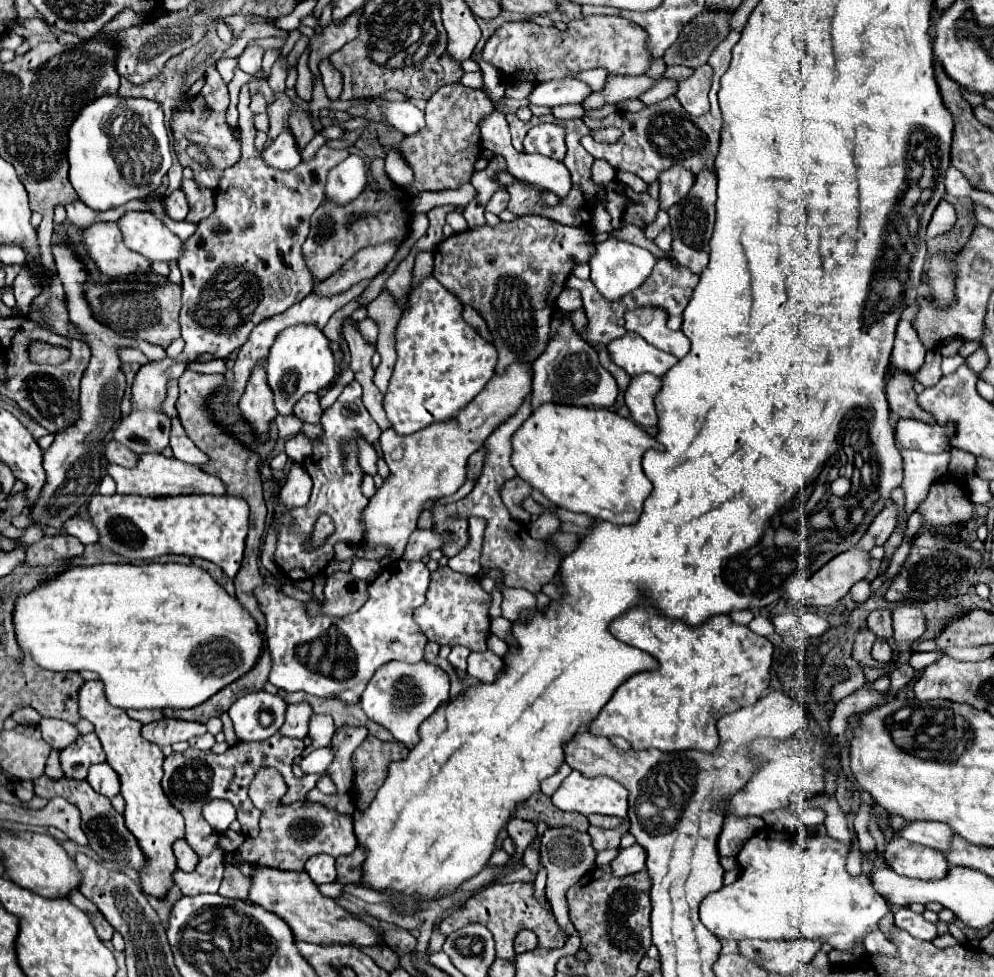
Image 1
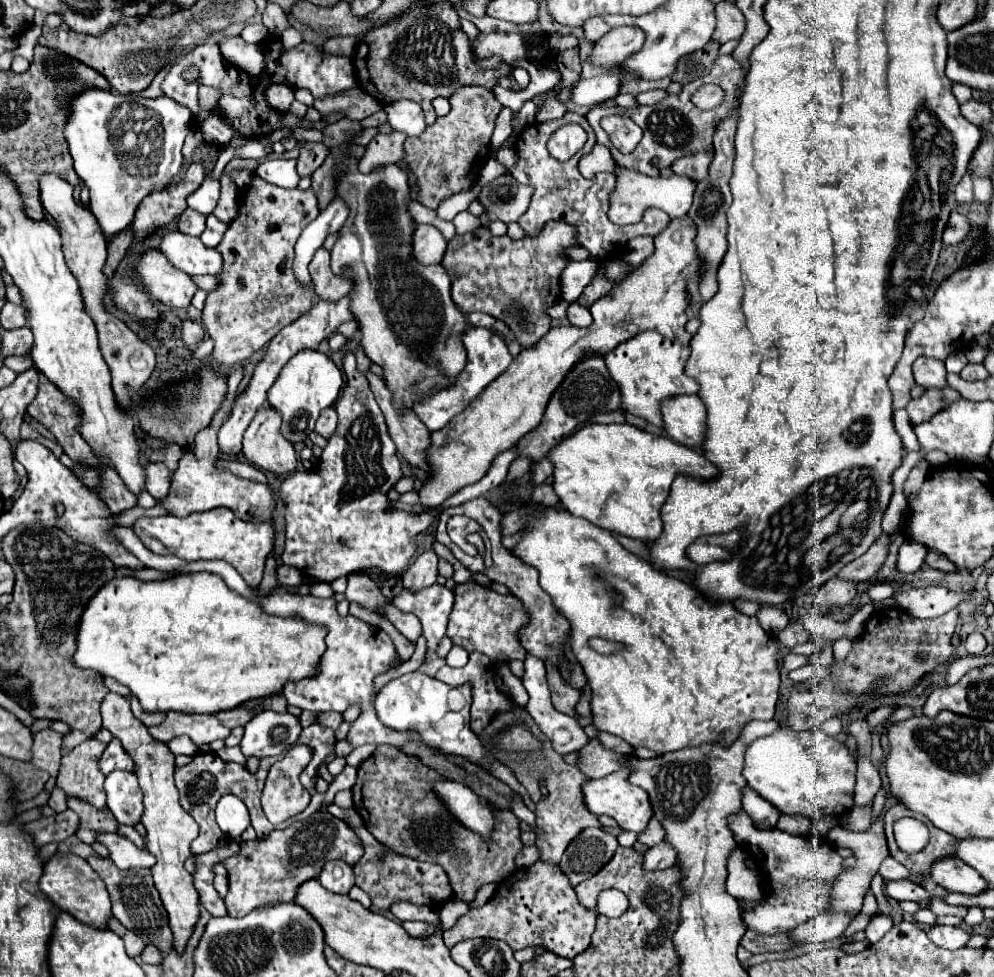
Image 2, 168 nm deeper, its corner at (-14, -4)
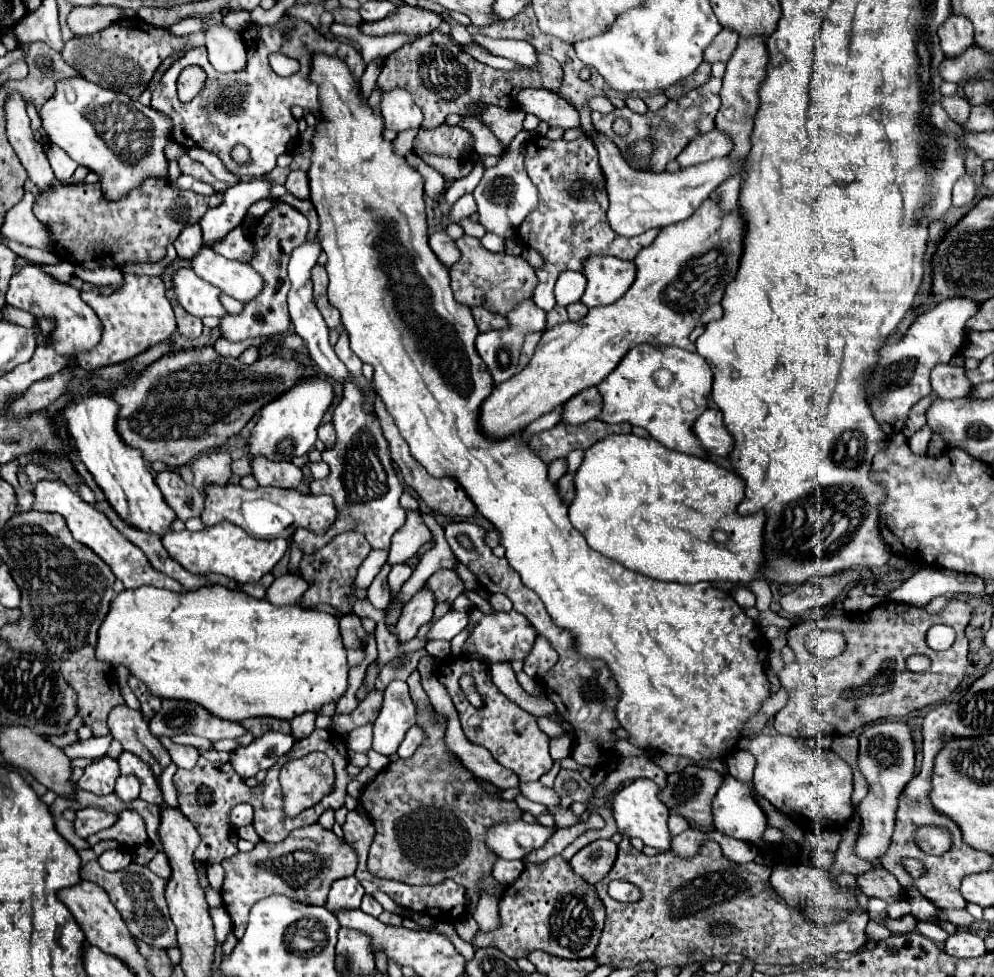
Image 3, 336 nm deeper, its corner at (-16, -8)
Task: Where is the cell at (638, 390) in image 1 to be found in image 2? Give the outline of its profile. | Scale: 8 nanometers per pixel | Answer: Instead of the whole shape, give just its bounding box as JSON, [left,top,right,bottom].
[660,395,704,449]

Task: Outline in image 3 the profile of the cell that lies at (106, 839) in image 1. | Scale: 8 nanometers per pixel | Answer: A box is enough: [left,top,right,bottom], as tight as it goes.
[78,757,118,795]

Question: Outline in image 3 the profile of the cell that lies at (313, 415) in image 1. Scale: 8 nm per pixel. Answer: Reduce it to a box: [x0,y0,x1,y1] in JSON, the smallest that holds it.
[318,423,336,449]

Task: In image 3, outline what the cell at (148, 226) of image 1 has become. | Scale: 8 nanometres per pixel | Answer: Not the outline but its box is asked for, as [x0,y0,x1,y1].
[190,249,264,303]

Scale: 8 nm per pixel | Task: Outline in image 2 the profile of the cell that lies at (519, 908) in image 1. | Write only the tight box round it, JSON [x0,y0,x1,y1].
[442,861,596,959]

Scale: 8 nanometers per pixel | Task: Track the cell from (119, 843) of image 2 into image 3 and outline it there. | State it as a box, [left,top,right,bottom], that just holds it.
[148,853,172,879]

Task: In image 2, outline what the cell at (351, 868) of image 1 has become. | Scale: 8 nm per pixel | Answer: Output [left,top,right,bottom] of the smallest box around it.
[354,827,452,909]

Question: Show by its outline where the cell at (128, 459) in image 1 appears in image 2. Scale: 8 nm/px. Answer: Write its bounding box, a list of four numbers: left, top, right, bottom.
[146,463,170,499]

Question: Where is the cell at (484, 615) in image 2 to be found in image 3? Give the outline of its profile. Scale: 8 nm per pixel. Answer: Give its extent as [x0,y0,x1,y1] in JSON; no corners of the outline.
[462,607,536,663]

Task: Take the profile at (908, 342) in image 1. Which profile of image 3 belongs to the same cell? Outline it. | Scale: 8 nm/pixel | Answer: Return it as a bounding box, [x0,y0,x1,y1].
[932,365,974,399]

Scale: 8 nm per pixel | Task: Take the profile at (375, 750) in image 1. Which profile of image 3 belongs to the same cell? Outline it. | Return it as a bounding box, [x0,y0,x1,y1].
[360,671,522,913]

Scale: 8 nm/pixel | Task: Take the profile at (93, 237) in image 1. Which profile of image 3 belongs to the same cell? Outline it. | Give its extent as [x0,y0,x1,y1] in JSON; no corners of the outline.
[174,269,228,319]

